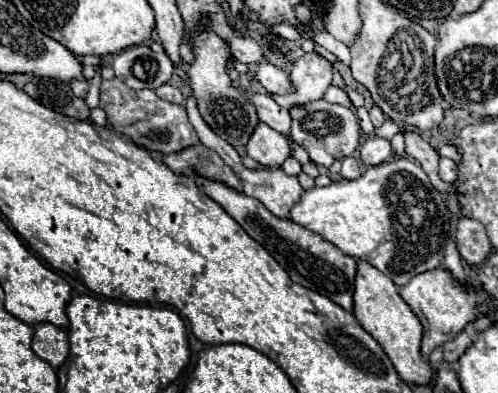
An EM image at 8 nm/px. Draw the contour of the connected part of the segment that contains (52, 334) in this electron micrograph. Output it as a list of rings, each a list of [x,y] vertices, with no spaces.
[[[39,324],[35,326],[33,336],[33,352],[51,364],[53,370],[59,370],[69,356],[69,338],[67,332],[53,326],[53,324]]]

